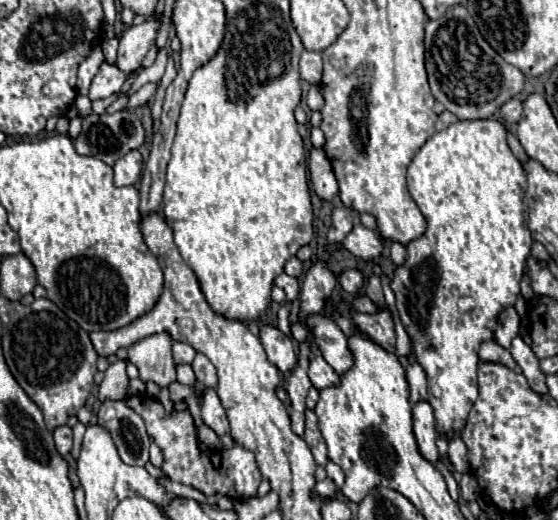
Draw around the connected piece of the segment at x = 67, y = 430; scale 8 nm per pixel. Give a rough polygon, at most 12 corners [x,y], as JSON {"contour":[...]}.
{"contour":[[72,428],[54,430],[56,450],[62,458],[72,450]]}

